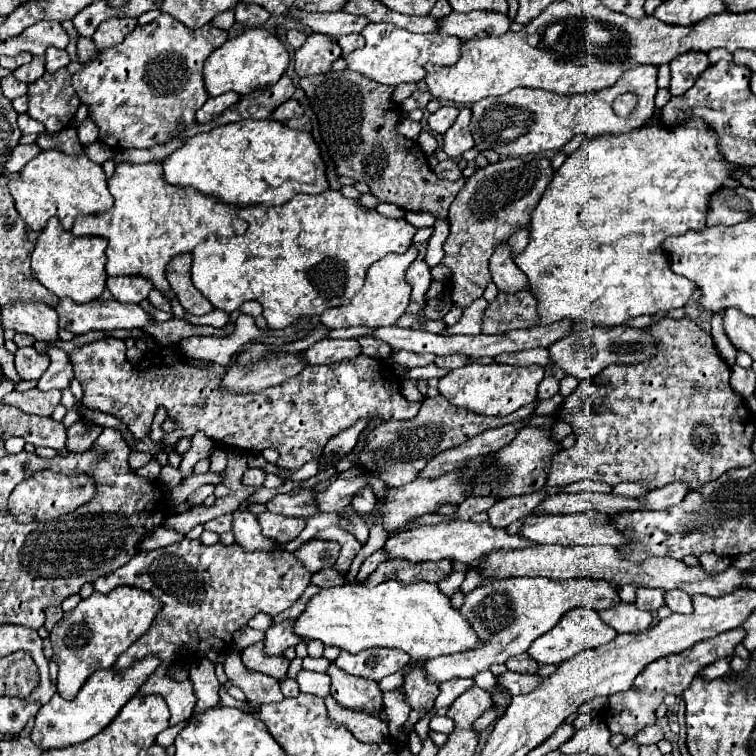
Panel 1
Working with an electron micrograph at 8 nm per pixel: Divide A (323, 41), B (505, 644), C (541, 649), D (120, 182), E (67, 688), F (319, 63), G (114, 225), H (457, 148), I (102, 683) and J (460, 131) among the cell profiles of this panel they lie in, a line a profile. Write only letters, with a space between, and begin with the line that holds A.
A F
B
C
D G
E
H J
I

